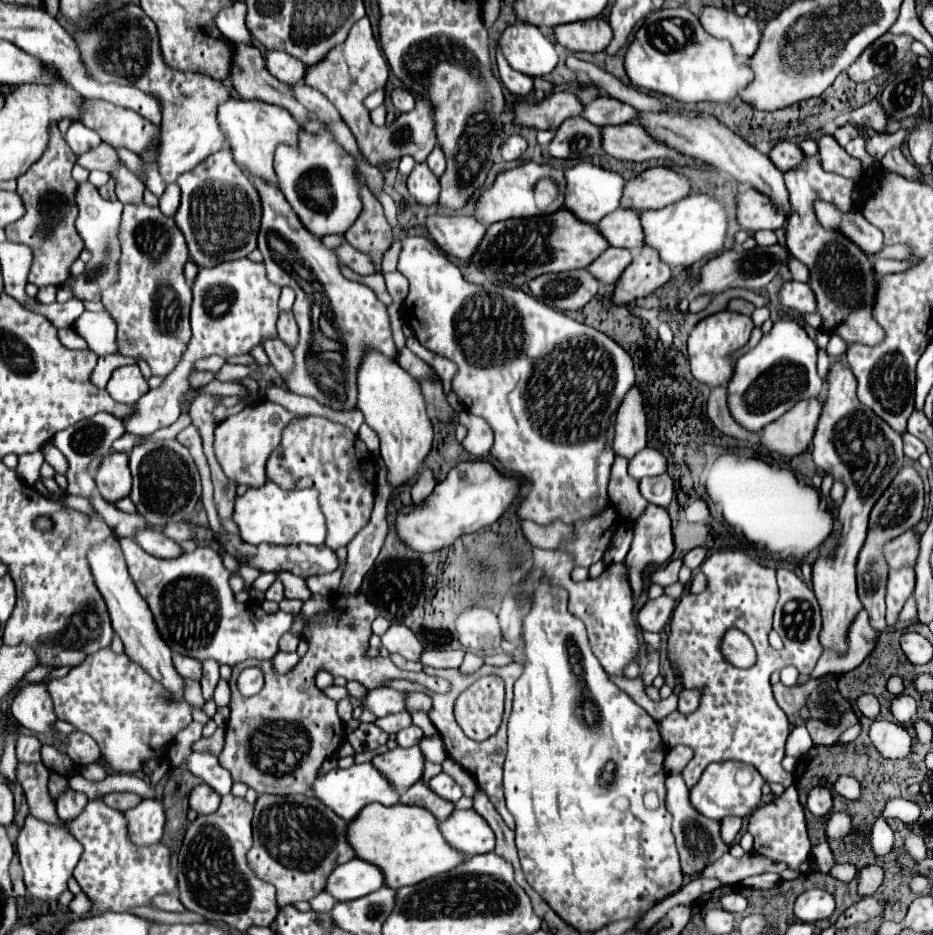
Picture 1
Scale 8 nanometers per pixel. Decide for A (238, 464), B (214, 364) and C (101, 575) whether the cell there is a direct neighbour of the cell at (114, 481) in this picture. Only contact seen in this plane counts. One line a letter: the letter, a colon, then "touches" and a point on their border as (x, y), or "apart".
A: apart
B: apart
C: apart

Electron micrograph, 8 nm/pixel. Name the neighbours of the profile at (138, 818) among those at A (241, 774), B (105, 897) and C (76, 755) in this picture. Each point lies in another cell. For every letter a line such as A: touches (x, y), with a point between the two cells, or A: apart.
A: apart
B: touches (131, 839)
C: apart

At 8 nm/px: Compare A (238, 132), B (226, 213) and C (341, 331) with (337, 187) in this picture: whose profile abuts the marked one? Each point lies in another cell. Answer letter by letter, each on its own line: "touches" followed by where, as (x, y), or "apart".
A: touches (274, 156)
B: apart
C: touches (297, 215)

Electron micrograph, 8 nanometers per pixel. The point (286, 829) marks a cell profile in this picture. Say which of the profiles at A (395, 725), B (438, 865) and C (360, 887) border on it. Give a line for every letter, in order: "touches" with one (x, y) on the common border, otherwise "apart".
A: apart
B: touches (349, 841)
C: touches (334, 868)

